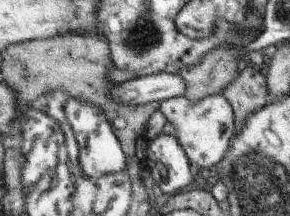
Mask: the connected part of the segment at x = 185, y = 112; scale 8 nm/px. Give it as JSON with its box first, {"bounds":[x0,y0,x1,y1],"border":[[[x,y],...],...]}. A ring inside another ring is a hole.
{"bounds":[161,94,235,170],"border":[[[215,94],[202,100],[179,96],[164,102],[161,111],[174,126],[176,131],[174,135],[184,147],[191,165],[196,170],[210,169],[224,160],[231,138],[235,135],[235,120],[231,106],[221,94]]]}

